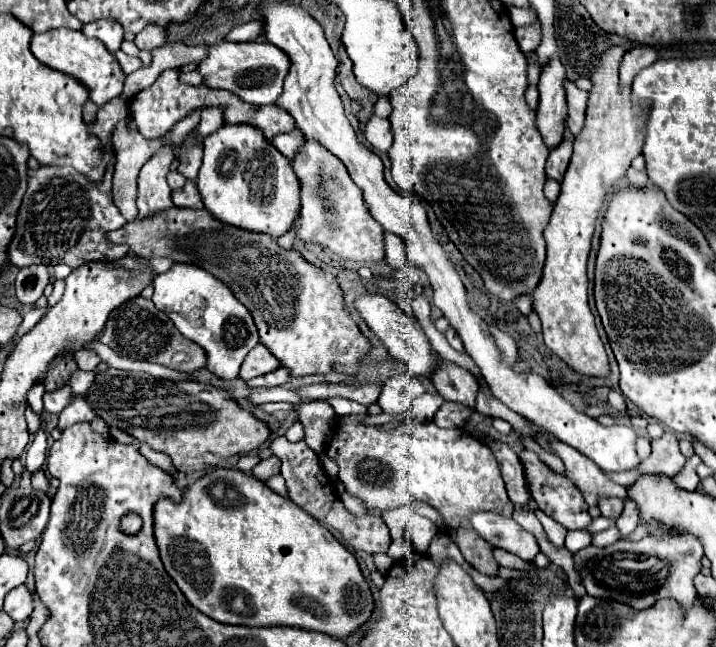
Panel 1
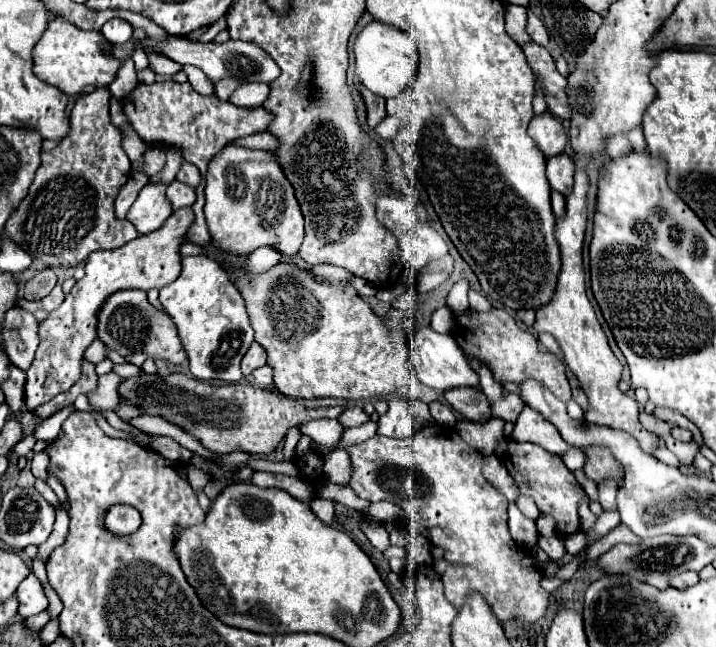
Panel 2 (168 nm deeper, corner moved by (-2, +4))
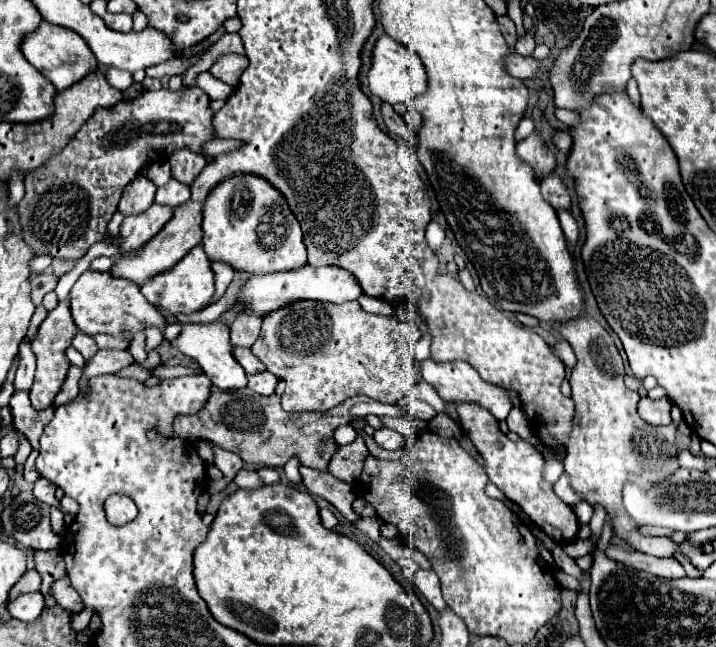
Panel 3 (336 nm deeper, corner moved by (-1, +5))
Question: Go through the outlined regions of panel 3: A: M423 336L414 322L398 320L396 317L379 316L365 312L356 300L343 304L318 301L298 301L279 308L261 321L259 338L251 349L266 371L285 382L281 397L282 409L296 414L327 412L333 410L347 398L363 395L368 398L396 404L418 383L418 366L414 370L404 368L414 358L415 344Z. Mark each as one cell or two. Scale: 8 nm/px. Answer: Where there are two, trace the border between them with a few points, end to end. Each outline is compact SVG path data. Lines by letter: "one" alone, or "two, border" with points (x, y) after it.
A: one

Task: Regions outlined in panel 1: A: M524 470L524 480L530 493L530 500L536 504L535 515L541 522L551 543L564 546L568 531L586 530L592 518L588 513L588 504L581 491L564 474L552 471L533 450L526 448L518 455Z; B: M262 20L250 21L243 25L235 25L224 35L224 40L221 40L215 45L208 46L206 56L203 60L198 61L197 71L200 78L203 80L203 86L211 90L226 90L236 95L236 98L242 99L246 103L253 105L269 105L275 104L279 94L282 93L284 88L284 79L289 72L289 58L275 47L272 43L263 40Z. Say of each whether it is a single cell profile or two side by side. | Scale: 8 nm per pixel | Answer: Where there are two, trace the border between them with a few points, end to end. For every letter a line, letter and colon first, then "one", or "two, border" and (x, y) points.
A: two, border (537, 510), (542, 510), (568, 530)
B: two, border (224, 40), (244, 41), (263, 40)

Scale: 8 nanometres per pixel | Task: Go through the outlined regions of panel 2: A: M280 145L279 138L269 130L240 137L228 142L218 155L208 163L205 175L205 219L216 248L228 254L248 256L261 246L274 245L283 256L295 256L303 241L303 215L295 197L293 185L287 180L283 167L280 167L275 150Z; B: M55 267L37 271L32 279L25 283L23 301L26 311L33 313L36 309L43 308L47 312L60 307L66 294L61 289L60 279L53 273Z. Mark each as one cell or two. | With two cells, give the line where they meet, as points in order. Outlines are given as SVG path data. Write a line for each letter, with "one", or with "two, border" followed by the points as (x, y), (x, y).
A: two, border (232, 141), (237, 145), (261, 148), (273, 152)
B: two, border (59, 283), (39, 300), (25, 302)

